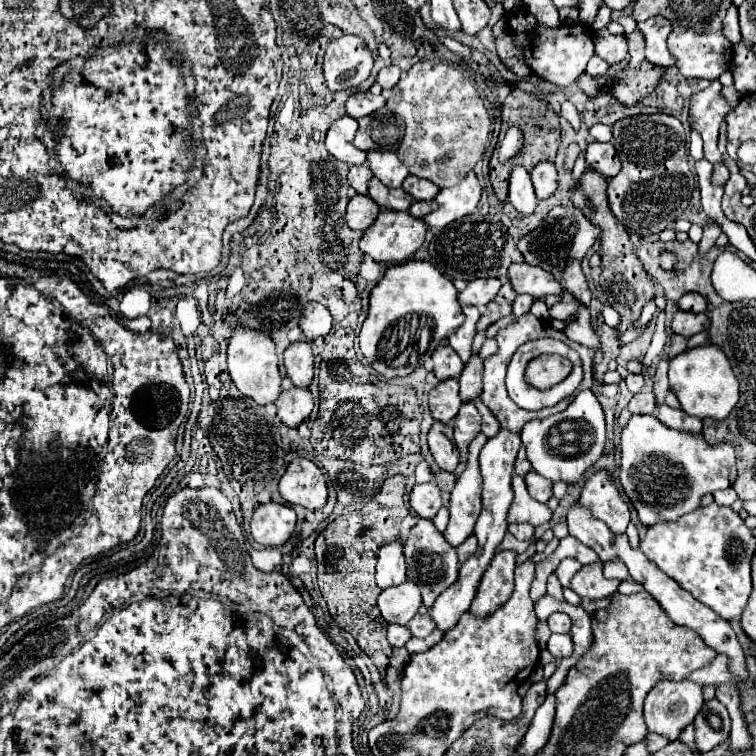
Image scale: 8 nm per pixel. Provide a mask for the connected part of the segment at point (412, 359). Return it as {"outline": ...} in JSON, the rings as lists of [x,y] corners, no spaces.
{"outline":[[[407,261],[393,265],[373,287],[369,315],[363,321],[359,339],[361,353],[383,377],[405,377],[433,353],[447,333],[465,321],[457,301],[455,285],[427,261]]]}

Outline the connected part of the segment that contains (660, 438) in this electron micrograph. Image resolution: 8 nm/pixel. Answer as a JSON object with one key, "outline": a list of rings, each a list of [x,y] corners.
{"outline":[[[633,415],[621,433],[619,481],[645,527],[699,509],[705,493],[727,489],[735,479],[735,449],[729,443],[707,445],[703,437],[673,431],[653,415]]]}

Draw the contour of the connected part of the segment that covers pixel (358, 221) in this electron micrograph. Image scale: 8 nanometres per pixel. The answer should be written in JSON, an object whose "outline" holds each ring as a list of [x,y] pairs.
{"outline":[[[355,195],[347,205],[347,225],[355,231],[365,231],[379,215],[379,205],[369,195]]]}

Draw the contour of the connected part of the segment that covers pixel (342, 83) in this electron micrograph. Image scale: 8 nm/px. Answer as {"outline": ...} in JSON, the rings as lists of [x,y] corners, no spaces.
{"outline":[[[343,35],[329,43],[323,71],[331,91],[343,91],[361,85],[373,67],[371,51],[357,35]]]}

